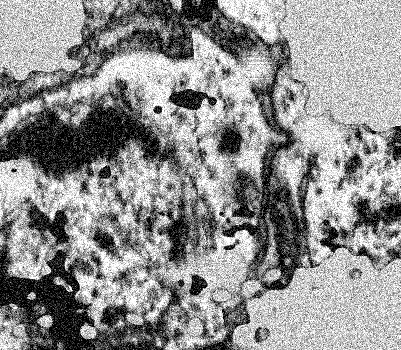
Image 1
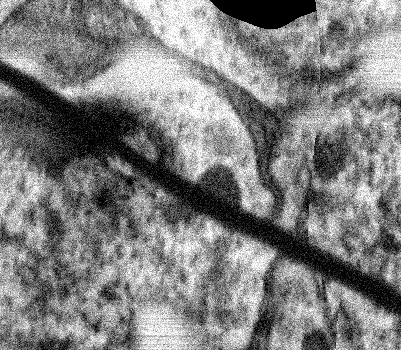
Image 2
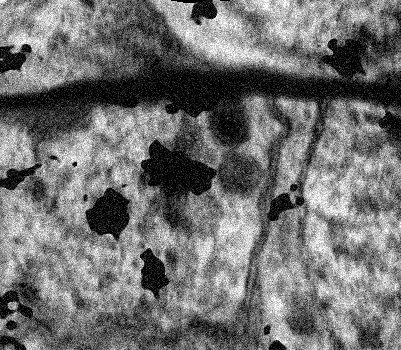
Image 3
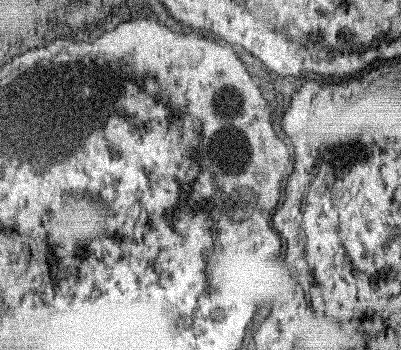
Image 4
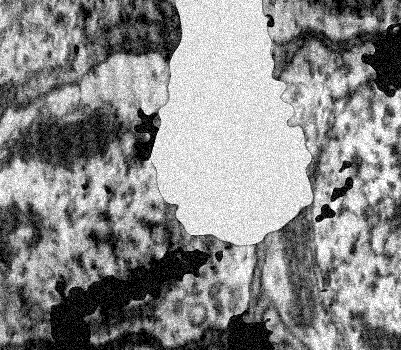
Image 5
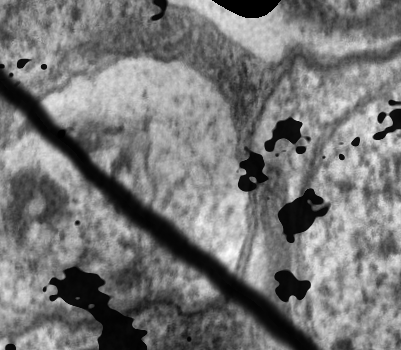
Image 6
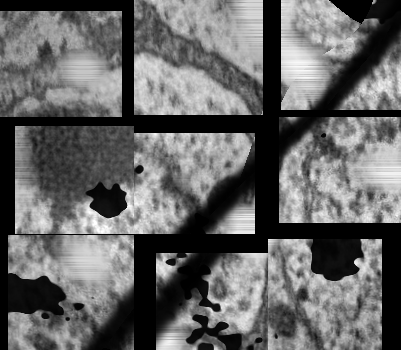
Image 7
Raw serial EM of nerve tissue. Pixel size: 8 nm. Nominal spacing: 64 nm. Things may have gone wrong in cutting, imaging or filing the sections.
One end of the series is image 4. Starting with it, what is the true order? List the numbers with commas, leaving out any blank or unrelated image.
4, 2, 7, 3, 1, 5, 6

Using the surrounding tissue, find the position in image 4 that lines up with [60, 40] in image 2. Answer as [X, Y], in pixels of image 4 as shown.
[69, 3]

